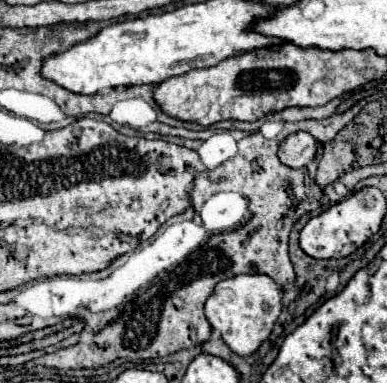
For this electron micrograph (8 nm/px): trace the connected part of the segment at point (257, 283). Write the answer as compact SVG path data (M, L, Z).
M244 274L218 282L204 308L210 326L220 332L226 346L238 356L250 356L260 348L260 344L270 336L280 310L282 290L266 274Z

